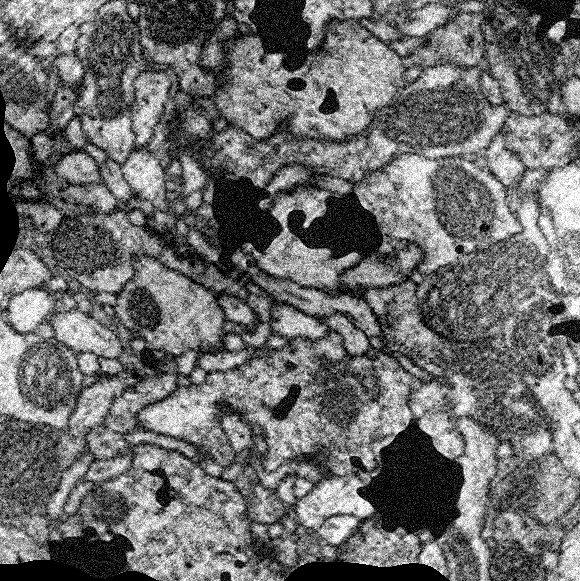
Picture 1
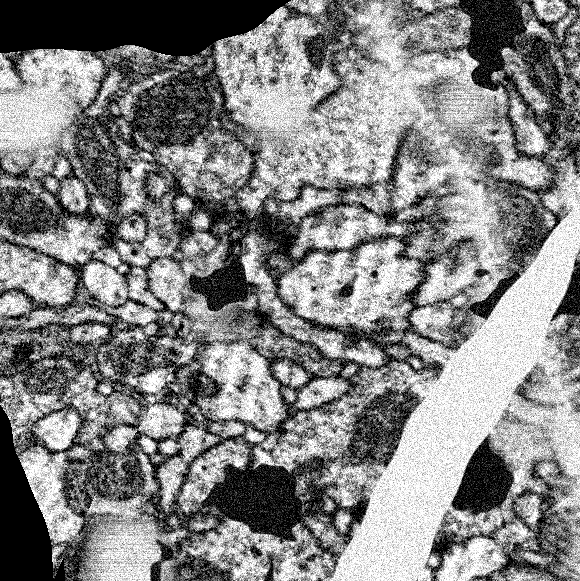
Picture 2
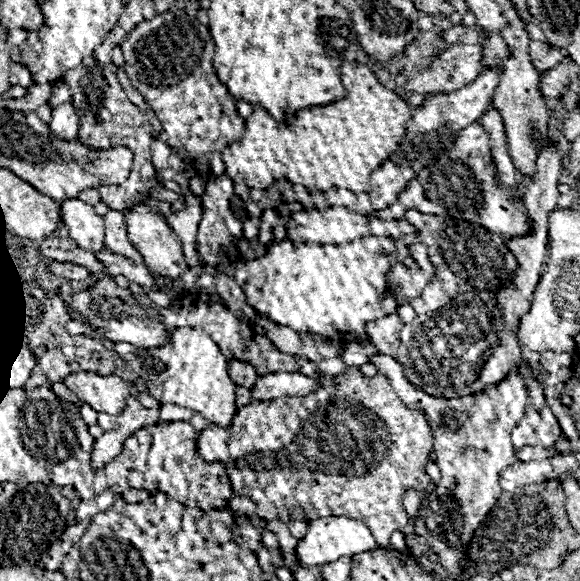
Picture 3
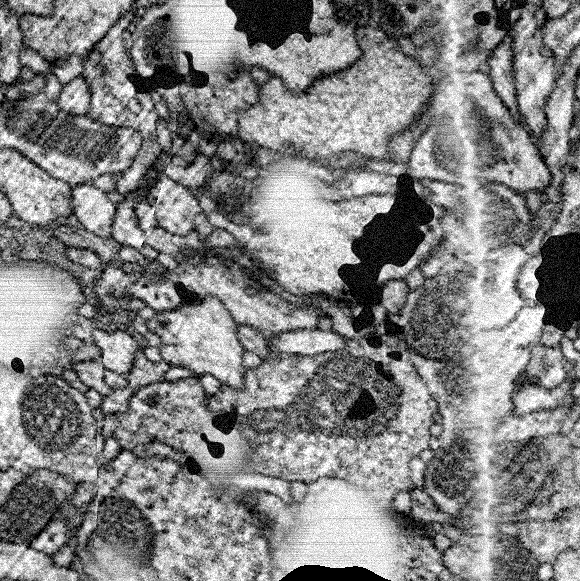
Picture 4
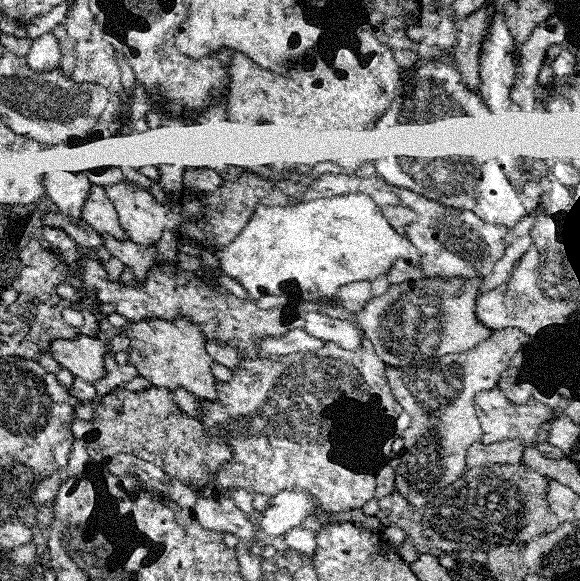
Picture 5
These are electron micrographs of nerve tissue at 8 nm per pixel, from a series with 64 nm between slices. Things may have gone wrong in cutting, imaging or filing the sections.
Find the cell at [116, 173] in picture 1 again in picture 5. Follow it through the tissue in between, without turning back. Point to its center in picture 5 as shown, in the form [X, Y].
[98, 212]

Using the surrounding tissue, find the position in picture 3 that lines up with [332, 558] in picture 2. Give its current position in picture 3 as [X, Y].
[256, 556]

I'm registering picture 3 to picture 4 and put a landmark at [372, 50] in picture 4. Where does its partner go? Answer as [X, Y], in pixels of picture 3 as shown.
[361, 89]

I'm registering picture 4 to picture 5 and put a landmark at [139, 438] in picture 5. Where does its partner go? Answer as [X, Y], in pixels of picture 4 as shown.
[174, 427]

